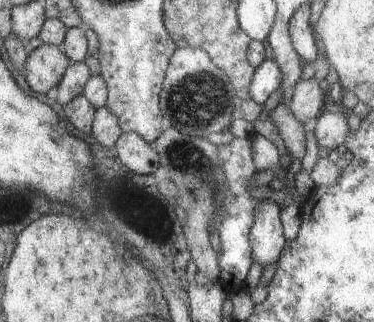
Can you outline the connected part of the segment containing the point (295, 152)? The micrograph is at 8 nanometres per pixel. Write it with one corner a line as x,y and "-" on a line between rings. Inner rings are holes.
278,105
269,111
269,116
279,130
279,135
293,156
293,163
298,167
301,158
306,154
306,126
304,126
295,114
291,113
289,106

